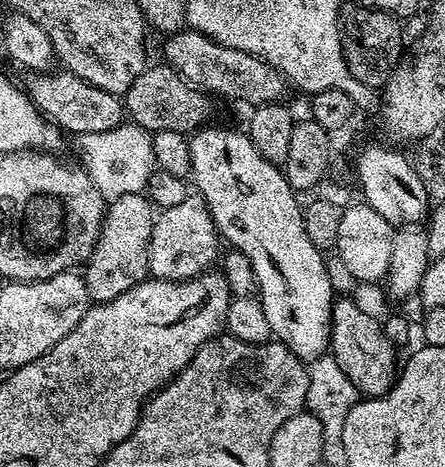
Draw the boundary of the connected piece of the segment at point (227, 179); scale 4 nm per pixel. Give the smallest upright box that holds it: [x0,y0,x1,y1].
[189,126,336,361]

